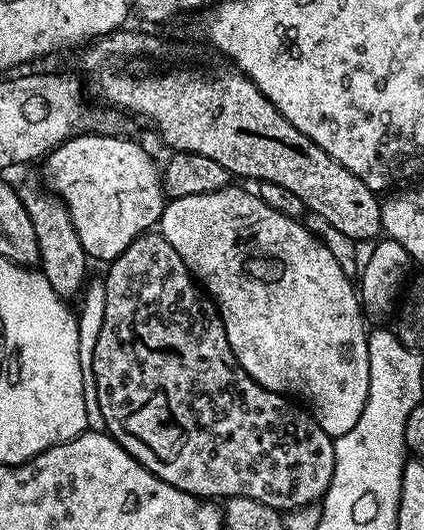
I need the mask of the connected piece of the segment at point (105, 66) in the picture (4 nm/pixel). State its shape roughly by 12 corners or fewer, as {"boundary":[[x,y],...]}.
{"boundary":[[207,44],[83,46],[102,100],[169,150],[294,191],[349,242],[381,198]]}

